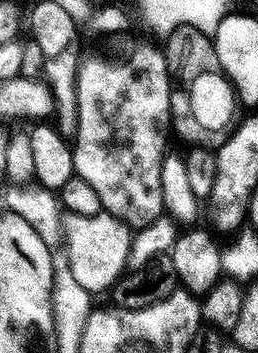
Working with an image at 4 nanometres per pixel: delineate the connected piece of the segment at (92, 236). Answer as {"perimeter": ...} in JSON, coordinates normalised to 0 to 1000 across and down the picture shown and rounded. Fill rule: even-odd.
{"perimeter":[[[399,595],[368,612],[260,609],[248,623],[248,711],[295,799],[353,833],[438,819],[512,737],[512,649]]]}

